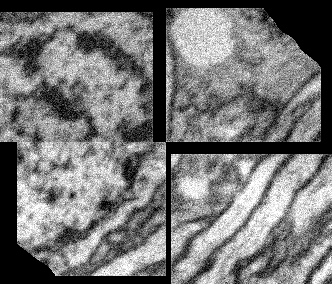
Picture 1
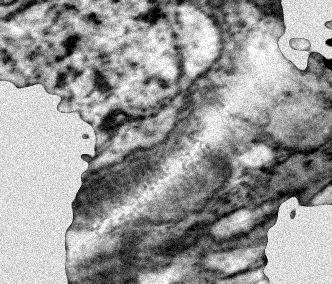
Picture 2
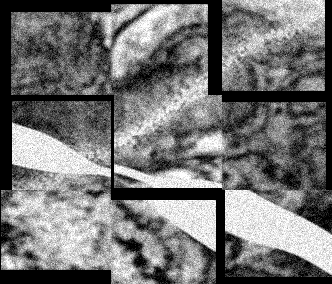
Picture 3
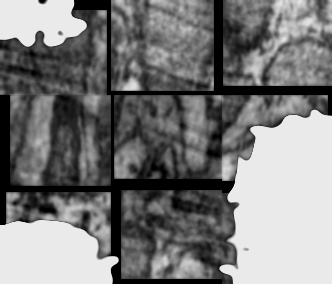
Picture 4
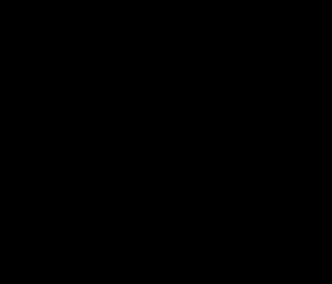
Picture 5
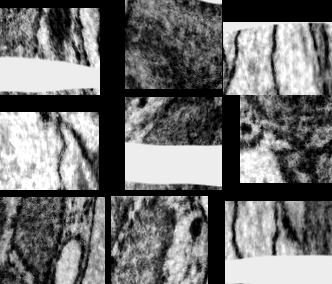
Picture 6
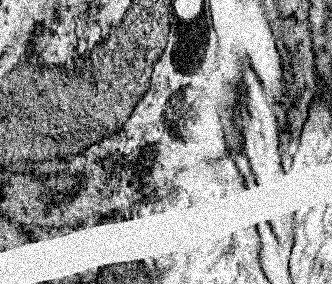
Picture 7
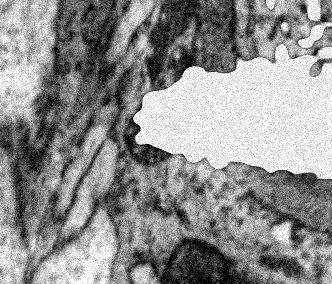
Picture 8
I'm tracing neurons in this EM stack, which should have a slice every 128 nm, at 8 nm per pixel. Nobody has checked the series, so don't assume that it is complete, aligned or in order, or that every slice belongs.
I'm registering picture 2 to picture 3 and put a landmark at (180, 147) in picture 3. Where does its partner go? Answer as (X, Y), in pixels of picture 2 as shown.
(171, 124)

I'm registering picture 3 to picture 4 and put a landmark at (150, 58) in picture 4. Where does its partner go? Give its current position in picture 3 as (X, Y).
(162, 148)

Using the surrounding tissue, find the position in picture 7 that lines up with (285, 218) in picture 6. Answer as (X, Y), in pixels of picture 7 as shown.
(272, 31)

